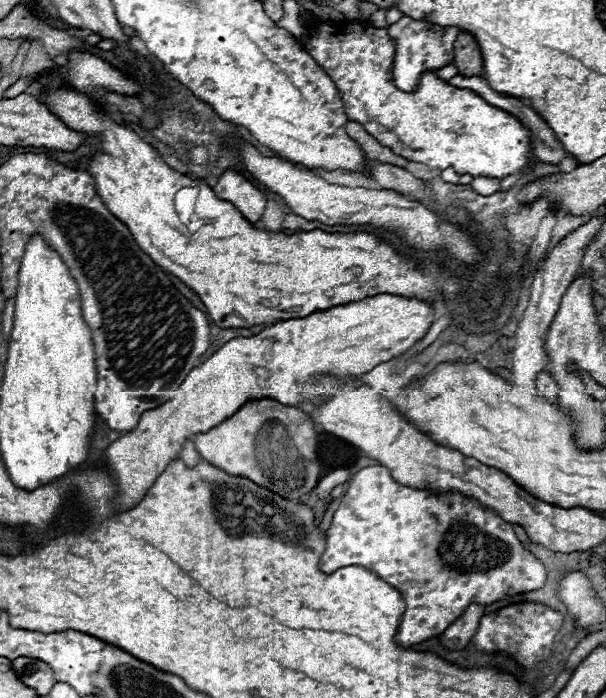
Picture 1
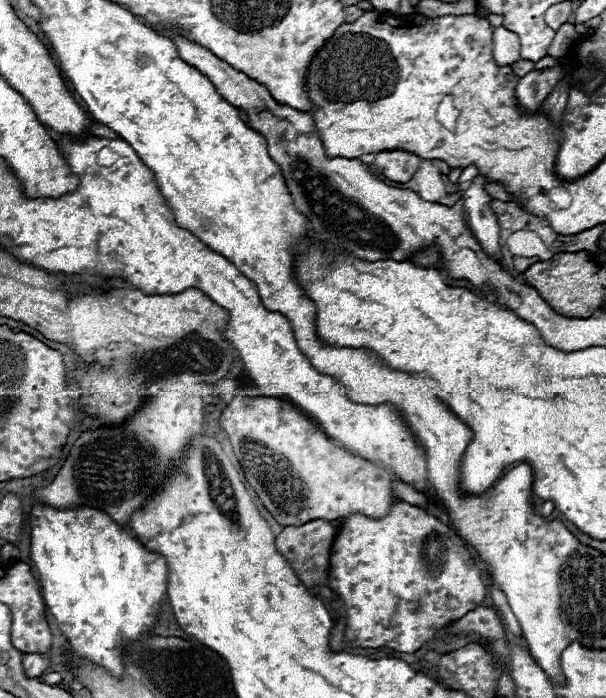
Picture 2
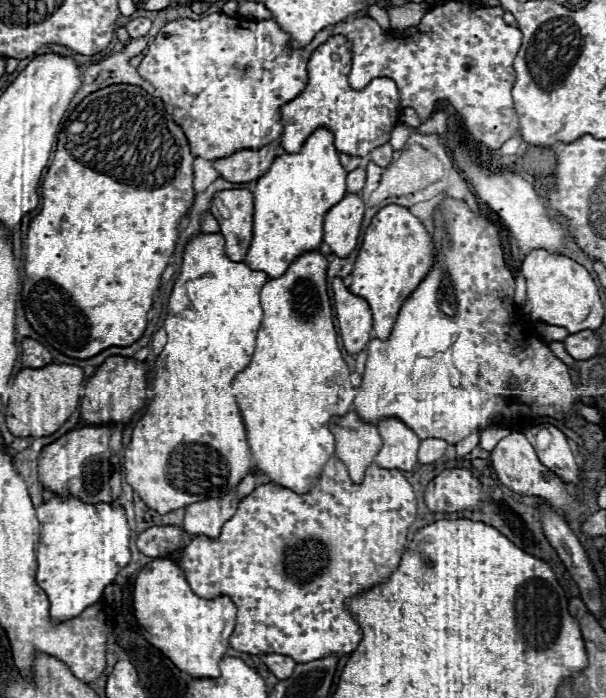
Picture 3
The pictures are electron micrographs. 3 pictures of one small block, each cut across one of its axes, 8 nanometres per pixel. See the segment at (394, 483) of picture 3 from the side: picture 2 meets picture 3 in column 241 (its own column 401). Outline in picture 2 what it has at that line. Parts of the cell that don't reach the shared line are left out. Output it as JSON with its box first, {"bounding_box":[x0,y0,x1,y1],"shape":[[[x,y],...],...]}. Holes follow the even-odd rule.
{"bounding_box":[328,502,486,652],"shape":[[[406,502],[392,506],[390,514],[382,520],[372,520],[362,514],[350,514],[344,518],[344,526],[334,538],[330,552],[328,586],[340,594],[348,610],[348,630],[344,634],[346,646],[386,646],[398,652],[416,652],[448,622],[474,610],[486,594],[484,582],[480,580],[478,562],[466,550],[462,538],[430,512]]]}

